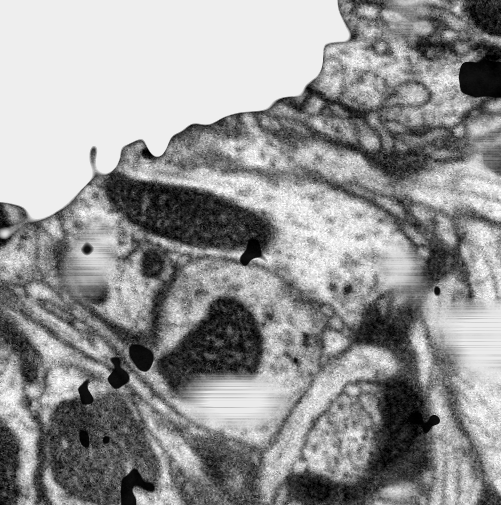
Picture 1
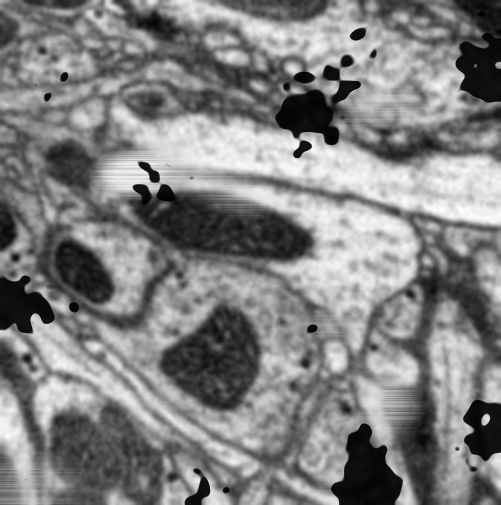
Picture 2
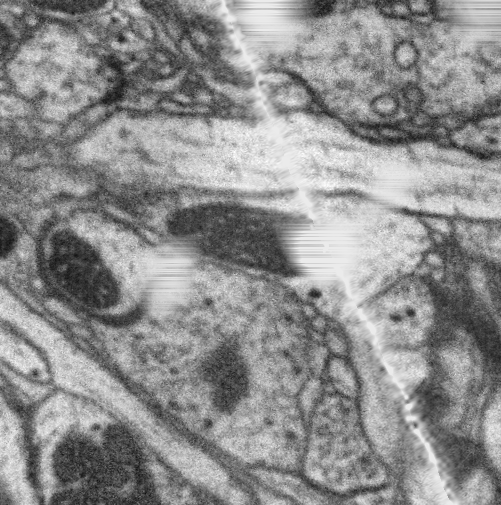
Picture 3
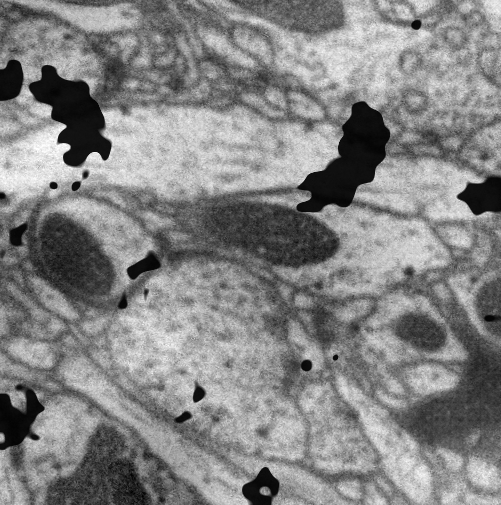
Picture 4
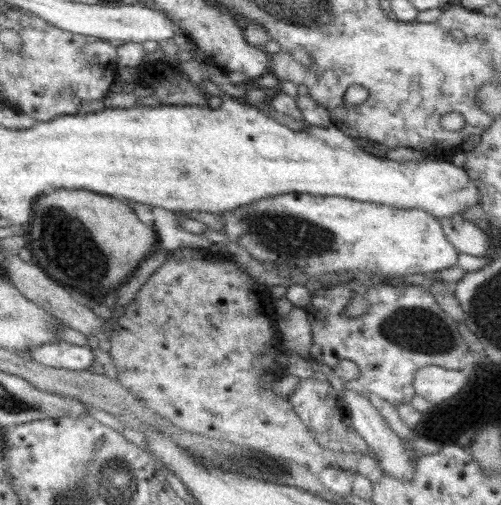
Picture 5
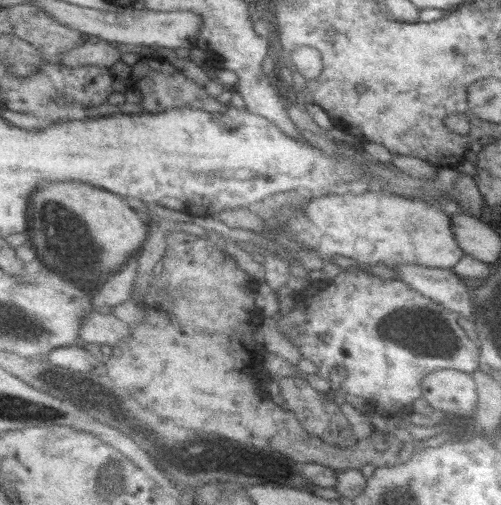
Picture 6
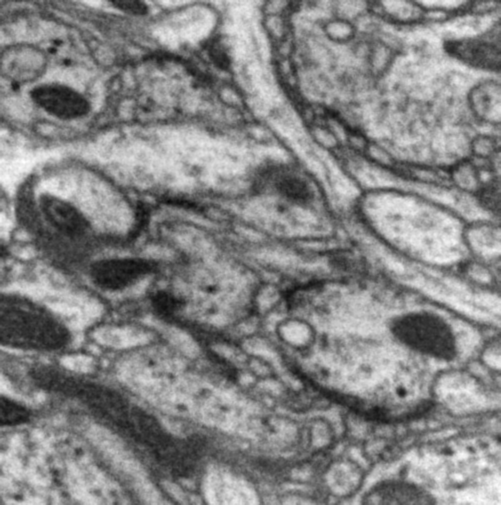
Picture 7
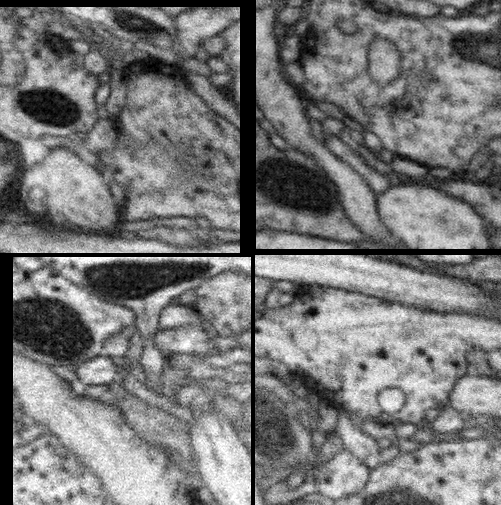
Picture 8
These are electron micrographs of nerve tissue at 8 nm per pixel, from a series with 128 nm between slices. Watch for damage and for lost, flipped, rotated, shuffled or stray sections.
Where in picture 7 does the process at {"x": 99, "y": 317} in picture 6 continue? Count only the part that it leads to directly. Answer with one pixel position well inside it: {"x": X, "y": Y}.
{"x": 122, "y": 337}

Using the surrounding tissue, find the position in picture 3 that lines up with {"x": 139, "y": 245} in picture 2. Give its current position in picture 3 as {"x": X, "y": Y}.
{"x": 143, "y": 253}

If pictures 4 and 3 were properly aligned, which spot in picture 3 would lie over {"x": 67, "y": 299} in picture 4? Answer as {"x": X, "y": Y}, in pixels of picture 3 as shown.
{"x": 71, "y": 307}

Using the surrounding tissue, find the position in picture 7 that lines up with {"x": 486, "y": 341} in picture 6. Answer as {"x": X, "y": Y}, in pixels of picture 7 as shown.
{"x": 486, "y": 341}

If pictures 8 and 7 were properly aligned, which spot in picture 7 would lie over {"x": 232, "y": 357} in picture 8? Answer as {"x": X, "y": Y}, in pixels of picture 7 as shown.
{"x": 219, "y": 353}

